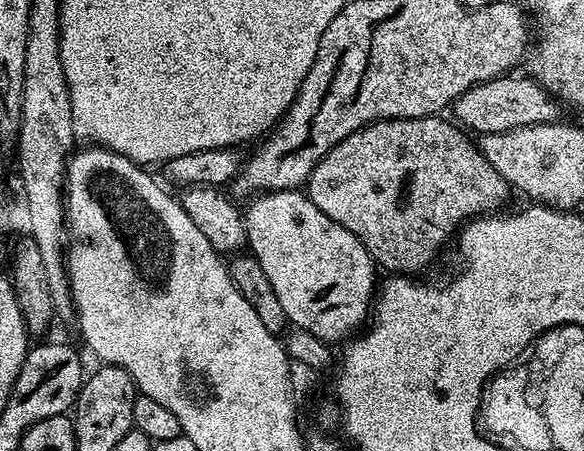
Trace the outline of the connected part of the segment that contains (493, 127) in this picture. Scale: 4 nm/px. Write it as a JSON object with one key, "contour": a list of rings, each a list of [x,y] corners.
{"contour":[[[502,76],[493,78],[490,82],[479,82],[472,86],[453,101],[451,113],[454,116],[452,117],[466,131],[477,136],[558,121],[559,103],[557,99],[549,95],[531,76],[513,77]]]}

